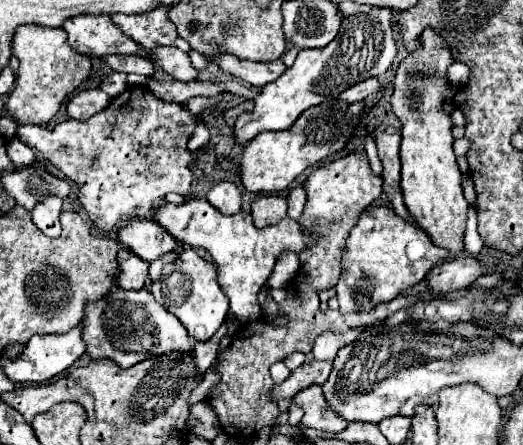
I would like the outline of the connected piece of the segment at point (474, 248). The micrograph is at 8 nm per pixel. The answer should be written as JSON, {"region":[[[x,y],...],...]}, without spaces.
{"region":[[[470,207],[470,211],[468,211],[468,227],[466,227],[466,241],[464,241],[466,245],[464,245],[464,249],[470,253],[470,255],[478,255],[480,253],[480,249],[484,247],[484,243],[480,241],[480,235],[478,235],[478,231],[476,231],[476,211]]]}

